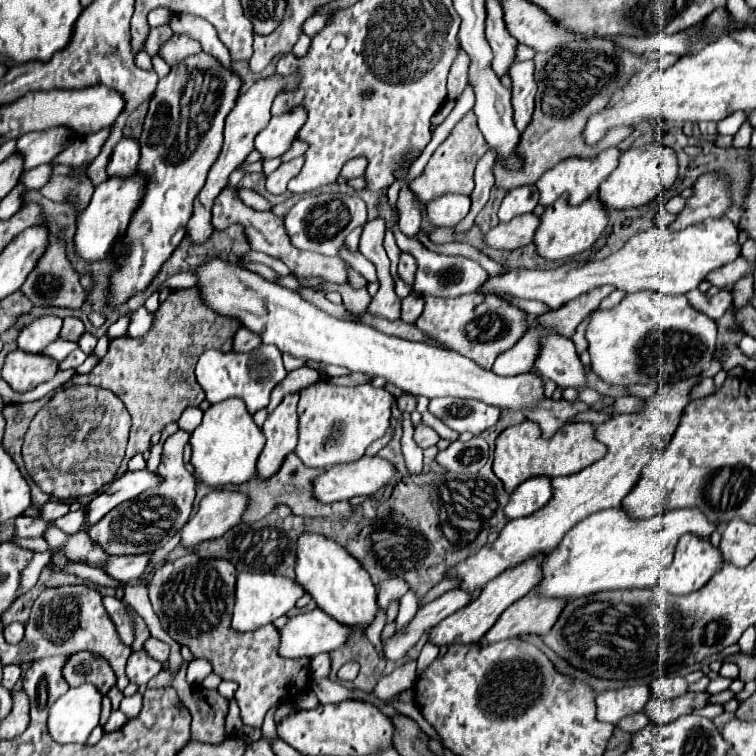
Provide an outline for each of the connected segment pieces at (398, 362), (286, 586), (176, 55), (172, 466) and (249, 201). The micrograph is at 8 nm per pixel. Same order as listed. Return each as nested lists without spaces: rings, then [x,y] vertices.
[[[212,258],[198,266],[196,274],[202,300],[208,304],[208,308],[222,316],[238,318],[244,328],[260,334],[264,344],[274,344],[280,352],[288,352],[296,358],[336,364],[352,372],[384,376],[390,384],[402,388],[404,392],[426,398],[476,398],[502,410],[530,410],[538,400],[544,398],[544,382],[540,376],[530,372],[518,376],[498,376],[454,350],[440,350],[430,344],[386,336],[370,326],[334,318],[314,304],[304,302],[296,292],[268,282],[254,272],[242,270],[238,264]]]
[[[240,572],[236,578],[236,592],[234,592],[234,614],[230,626],[238,632],[250,632],[264,624],[274,622],[276,618],[284,616],[288,610],[294,608],[296,600],[304,594],[304,588],[284,576],[276,574],[262,574],[262,572]]]
[[[174,34],[170,38],[170,42],[164,42],[162,44],[162,50],[158,50],[158,56],[164,58],[166,64],[176,64],[176,62],[182,62],[184,58],[188,58],[190,54],[198,54],[202,52],[202,46],[200,42],[192,40],[190,36],[186,34]]]
[[[178,430],[164,442],[162,462],[156,470],[162,482],[160,486],[156,486],[156,490],[146,490],[144,494],[138,494],[138,498],[132,498],[130,502],[122,502],[122,506],[116,506],[110,514],[106,514],[98,524],[94,524],[88,530],[90,540],[98,544],[106,554],[124,556],[124,554],[154,552],[162,548],[186,524],[196,494],[196,480],[184,468],[184,460],[182,460],[182,450],[188,440],[190,434]]]
[[[236,189],[236,194],[238,194],[238,198],[240,198],[245,205],[250,206],[255,210],[267,211],[272,209],[268,200],[252,190]]]

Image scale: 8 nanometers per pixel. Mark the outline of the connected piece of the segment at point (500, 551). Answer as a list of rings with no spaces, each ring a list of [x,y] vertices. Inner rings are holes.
[[[696,376],[690,380],[680,380],[676,384],[660,384],[656,394],[644,402],[642,410],[632,412],[632,414],[612,416],[606,422],[602,422],[600,426],[596,426],[594,438],[598,442],[606,444],[608,452],[598,462],[594,462],[592,466],[584,468],[578,474],[552,478],[554,494],[542,510],[538,510],[526,518],[508,522],[494,544],[486,544],[482,550],[478,550],[478,554],[470,556],[464,562],[450,568],[446,572],[446,576],[458,576],[462,580],[460,588],[474,592],[478,586],[486,586],[488,580],[492,580],[498,574],[502,574],[504,570],[524,562],[526,558],[536,556],[536,554],[550,554],[550,550],[554,550],[554,546],[558,546],[558,542],[564,538],[564,534],[576,522],[584,520],[586,516],[590,516],[598,510],[604,510],[604,508],[622,506],[624,496],[638,482],[640,470],[650,462],[654,450],[660,450],[662,446],[666,446],[666,442],[670,442],[670,438],[674,436],[674,430],[678,428],[682,410],[690,404],[690,392],[700,384],[700,380],[702,378]]]

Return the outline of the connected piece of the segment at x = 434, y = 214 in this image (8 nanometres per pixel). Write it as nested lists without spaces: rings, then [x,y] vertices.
[[[446,194],[428,204],[428,218],[432,224],[452,228],[470,212],[470,196]]]

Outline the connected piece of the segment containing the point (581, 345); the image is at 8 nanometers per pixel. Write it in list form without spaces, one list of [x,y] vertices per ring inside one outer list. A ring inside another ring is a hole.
[[[590,316],[585,318],[577,327],[576,332],[573,336],[573,343],[576,347],[577,353],[580,356],[584,350],[587,349],[588,343],[585,338],[586,328],[588,326],[588,322],[590,320]]]

